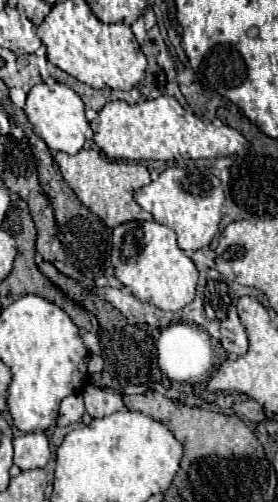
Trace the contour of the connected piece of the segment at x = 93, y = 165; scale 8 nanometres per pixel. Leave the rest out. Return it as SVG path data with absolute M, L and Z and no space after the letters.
M81 150L75 156L57 152L55 162L59 164L59 170L61 170L65 182L73 188L73 192L83 202L83 206L87 206L93 214L97 214L109 228L115 228L115 226L119 226L123 222L131 222L131 220L151 220L153 218L133 200L135 188L147 186L151 182L147 166L143 162L109 160L97 150Z

